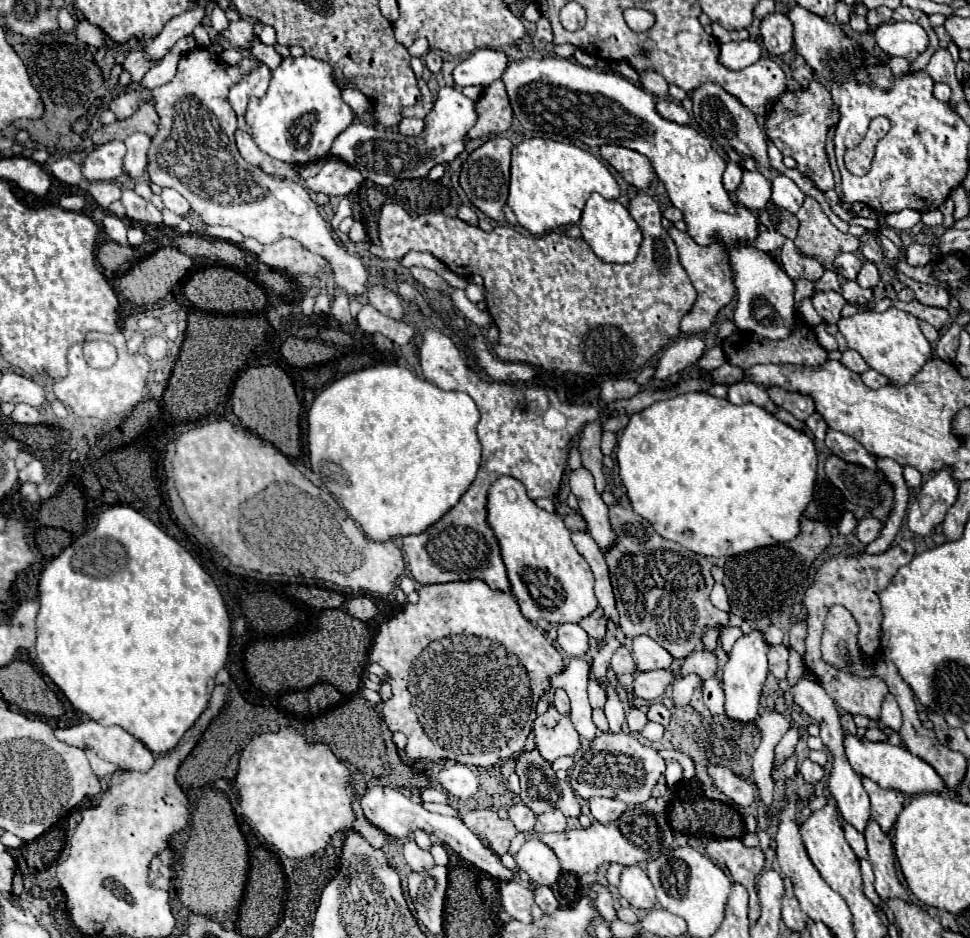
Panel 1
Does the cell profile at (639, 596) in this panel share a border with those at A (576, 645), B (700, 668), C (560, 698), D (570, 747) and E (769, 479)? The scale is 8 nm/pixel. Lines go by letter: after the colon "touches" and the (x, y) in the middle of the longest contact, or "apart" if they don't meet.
A: apart
B: touches (692, 651)
C: apart
D: apart
E: touches (661, 535)

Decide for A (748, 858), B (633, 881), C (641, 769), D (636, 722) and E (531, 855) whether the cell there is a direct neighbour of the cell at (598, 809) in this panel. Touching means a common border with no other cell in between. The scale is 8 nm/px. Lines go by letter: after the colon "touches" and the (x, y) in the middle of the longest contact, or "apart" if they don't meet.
A: apart
B: apart
C: touches (609, 797)
D: apart
E: apart

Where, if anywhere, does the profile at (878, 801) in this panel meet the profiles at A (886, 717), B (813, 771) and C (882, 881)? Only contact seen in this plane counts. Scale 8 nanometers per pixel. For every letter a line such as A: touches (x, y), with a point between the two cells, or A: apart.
A: apart
B: apart
C: touches (879, 826)

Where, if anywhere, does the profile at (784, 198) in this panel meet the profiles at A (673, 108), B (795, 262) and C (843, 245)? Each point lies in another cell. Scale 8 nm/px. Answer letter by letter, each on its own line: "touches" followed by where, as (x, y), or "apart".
A: apart
B: apart
C: touches (801, 204)

